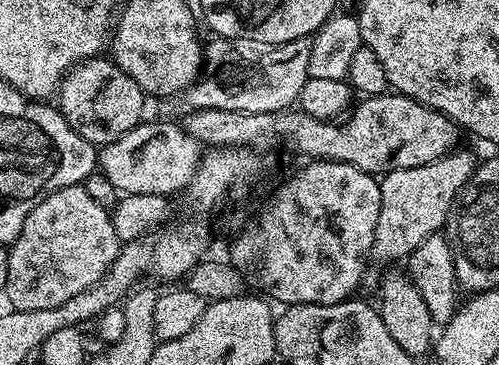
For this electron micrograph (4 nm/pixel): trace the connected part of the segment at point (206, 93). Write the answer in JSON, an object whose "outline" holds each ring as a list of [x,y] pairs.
{"outline":[[[215,37],[212,38],[212,43],[209,42],[204,46],[203,49],[203,70],[199,72],[198,79],[195,80],[195,83],[193,85],[189,85],[186,89],[184,89],[181,93],[181,100],[183,99],[183,108],[182,110],[184,112],[189,111],[200,111],[201,109],[229,109],[233,113],[249,113],[252,115],[253,113],[273,113],[274,111],[286,111],[288,108],[292,106],[298,100],[299,94],[301,93],[301,89],[305,84],[307,84],[307,74],[309,73],[309,51],[311,49],[311,39],[305,38],[305,39],[294,39],[293,41],[285,41],[284,43],[273,43],[273,44],[265,44],[261,41],[253,41],[252,39],[224,39],[222,37]]]}

